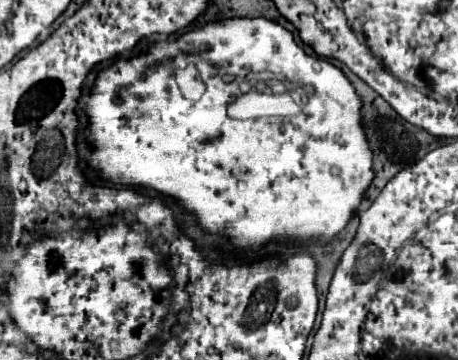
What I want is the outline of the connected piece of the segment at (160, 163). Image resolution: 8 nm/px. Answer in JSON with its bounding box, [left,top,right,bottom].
[84,17,374,251]

